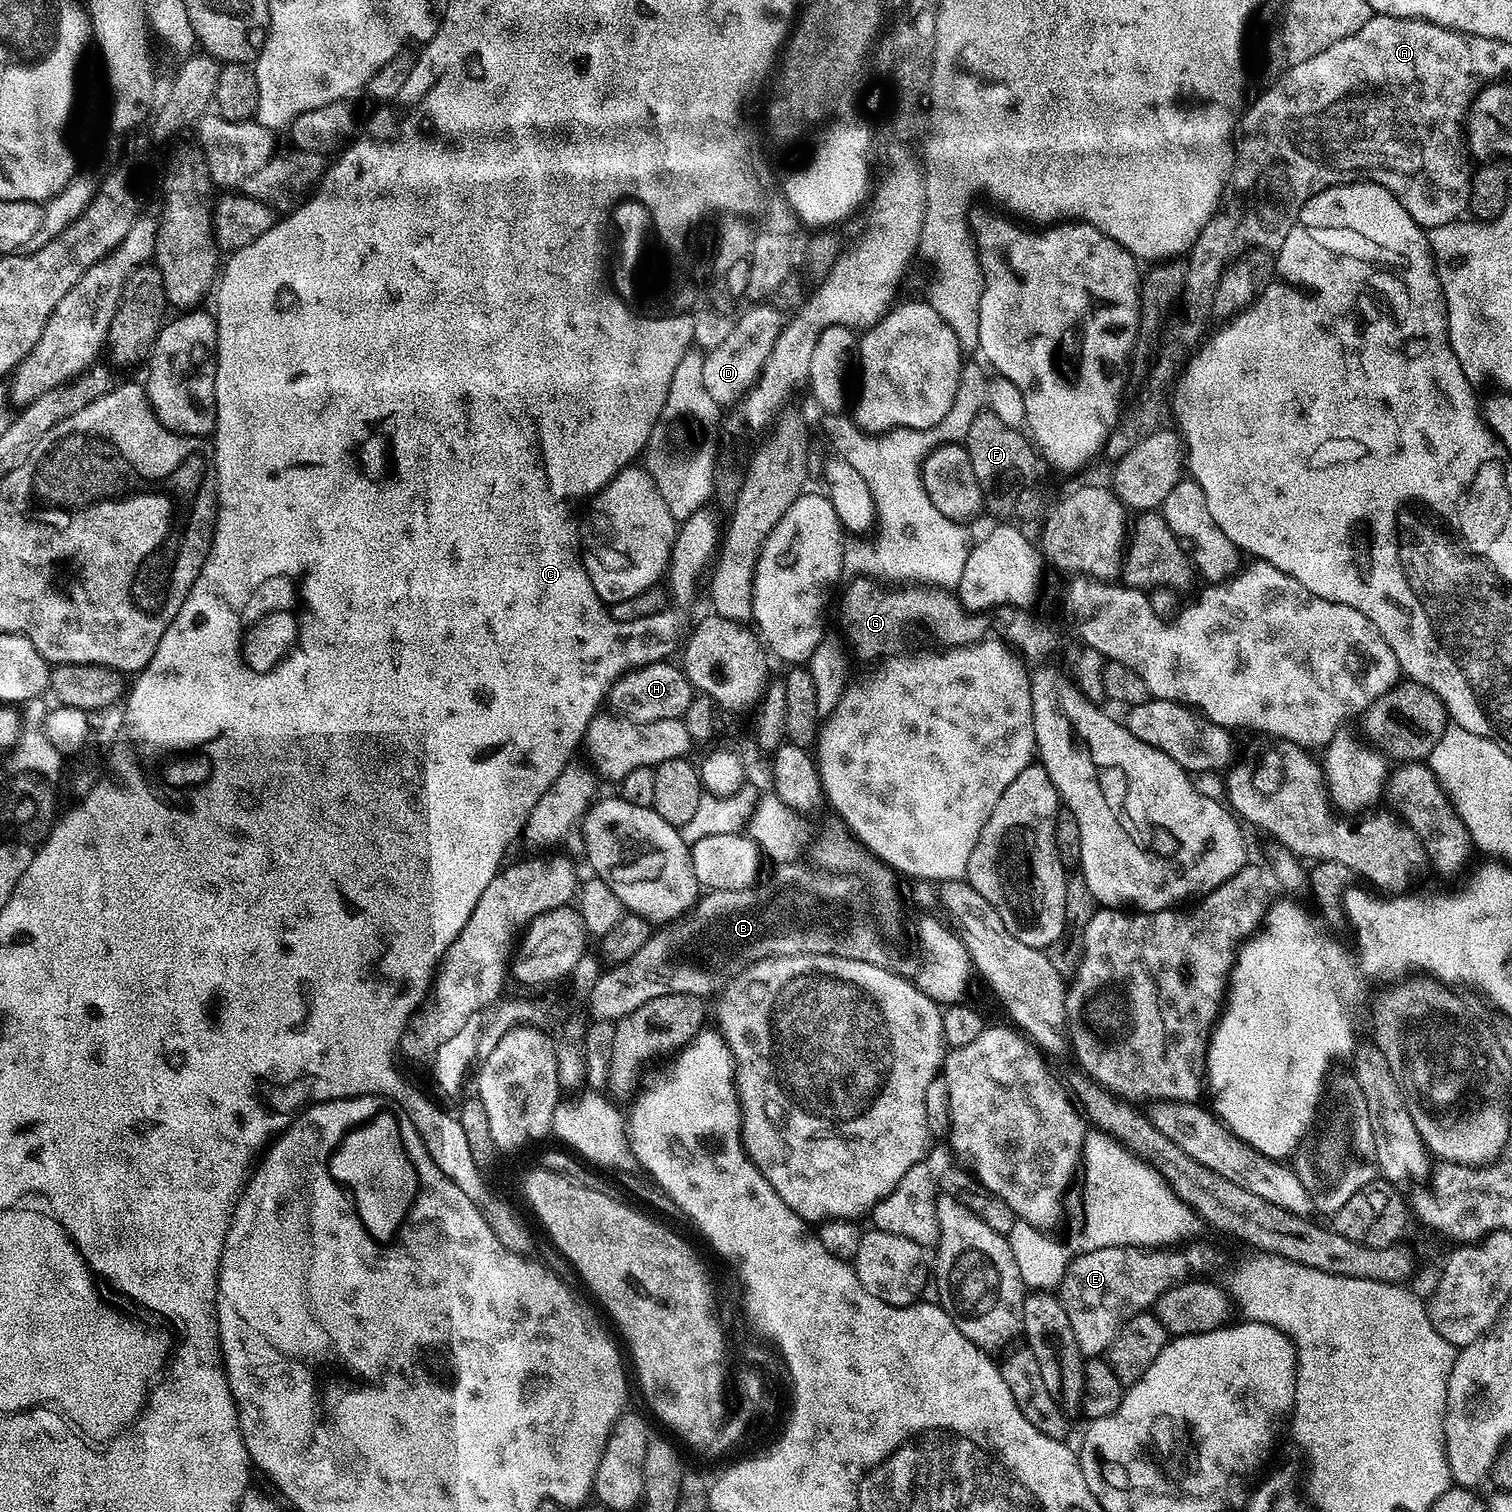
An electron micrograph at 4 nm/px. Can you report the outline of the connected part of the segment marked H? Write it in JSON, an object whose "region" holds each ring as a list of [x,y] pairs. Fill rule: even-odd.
{"region":[[[659,660],[641,668],[631,668],[628,672],[621,672],[613,681],[606,695],[606,704],[615,715],[632,720],[636,724],[658,722],[662,718],[681,719],[688,709],[694,689],[684,676],[681,669],[668,660]]]}

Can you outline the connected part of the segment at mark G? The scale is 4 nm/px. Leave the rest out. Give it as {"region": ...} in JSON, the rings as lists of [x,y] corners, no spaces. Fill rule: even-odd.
{"region":[[[856,574],[846,584],[840,596],[840,628],[853,654],[860,660],[883,661],[899,653],[896,651],[911,628],[925,628],[940,646],[963,646],[989,635],[989,617],[969,612],[955,591],[919,582],[885,586],[879,579],[867,574]]]}

